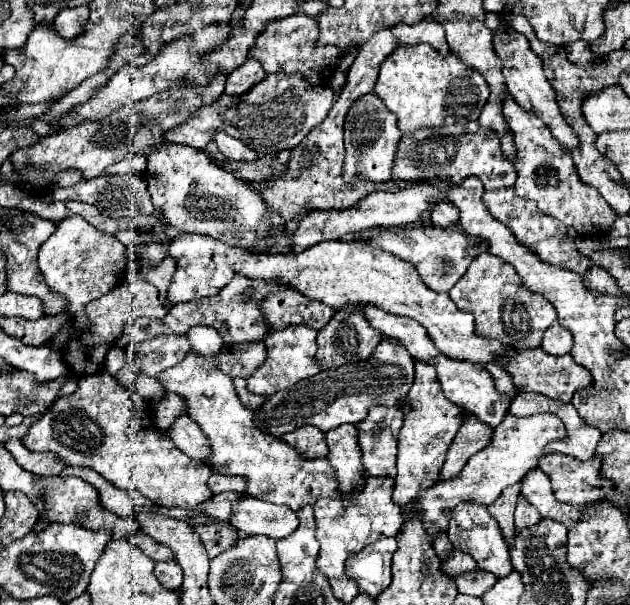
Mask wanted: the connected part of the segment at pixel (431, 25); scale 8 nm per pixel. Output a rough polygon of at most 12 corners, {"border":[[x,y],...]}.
{"border":[[434,18],[396,24],[402,46],[426,42],[440,54],[450,52],[444,26]]}

